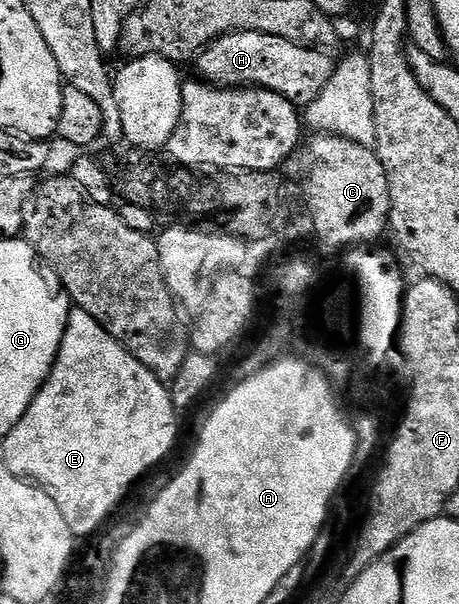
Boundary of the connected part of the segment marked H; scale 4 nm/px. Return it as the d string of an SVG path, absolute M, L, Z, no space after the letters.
M255 30L236 32L218 38L197 55L197 77L223 88L260 86L286 97L298 108L306 108L324 92L334 74L335 59L326 54L329 53L325 49L299 46L297 42L274 41L270 35Z

